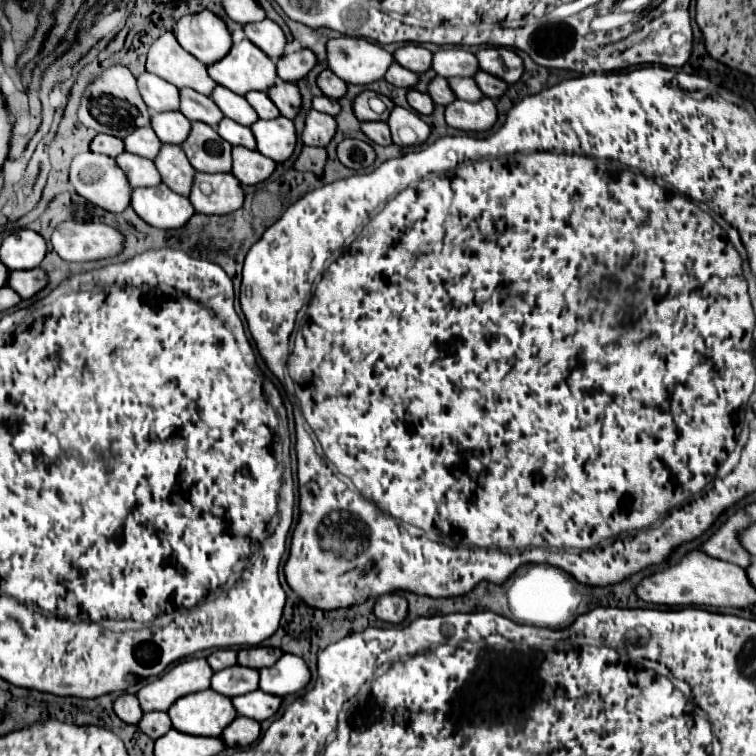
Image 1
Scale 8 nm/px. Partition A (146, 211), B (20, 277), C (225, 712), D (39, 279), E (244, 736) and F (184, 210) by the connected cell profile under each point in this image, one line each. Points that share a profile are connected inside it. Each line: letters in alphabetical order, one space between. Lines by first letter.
A F
B D
C
E

